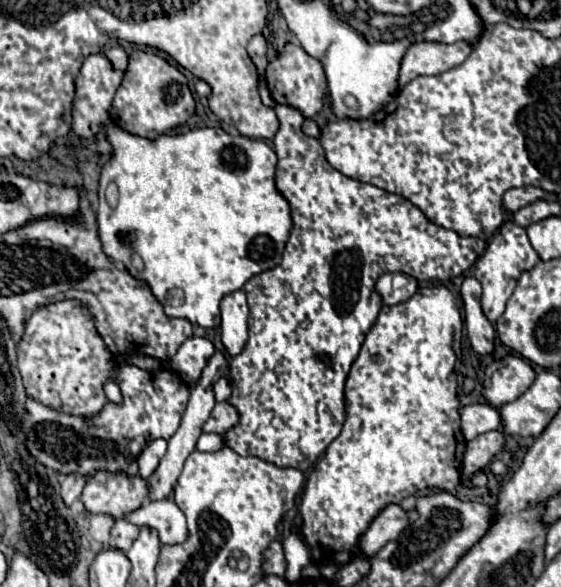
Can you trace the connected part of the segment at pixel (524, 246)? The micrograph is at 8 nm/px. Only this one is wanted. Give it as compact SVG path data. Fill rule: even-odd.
M506 221L498 229L498 233L488 241L486 251L480 255L474 267L474 275L482 283L482 311L488 321L496 323L496 319L506 309L506 301L510 299L520 273L532 267L534 267L534 251L532 245L526 241L526 229L516 225L514 221Z

